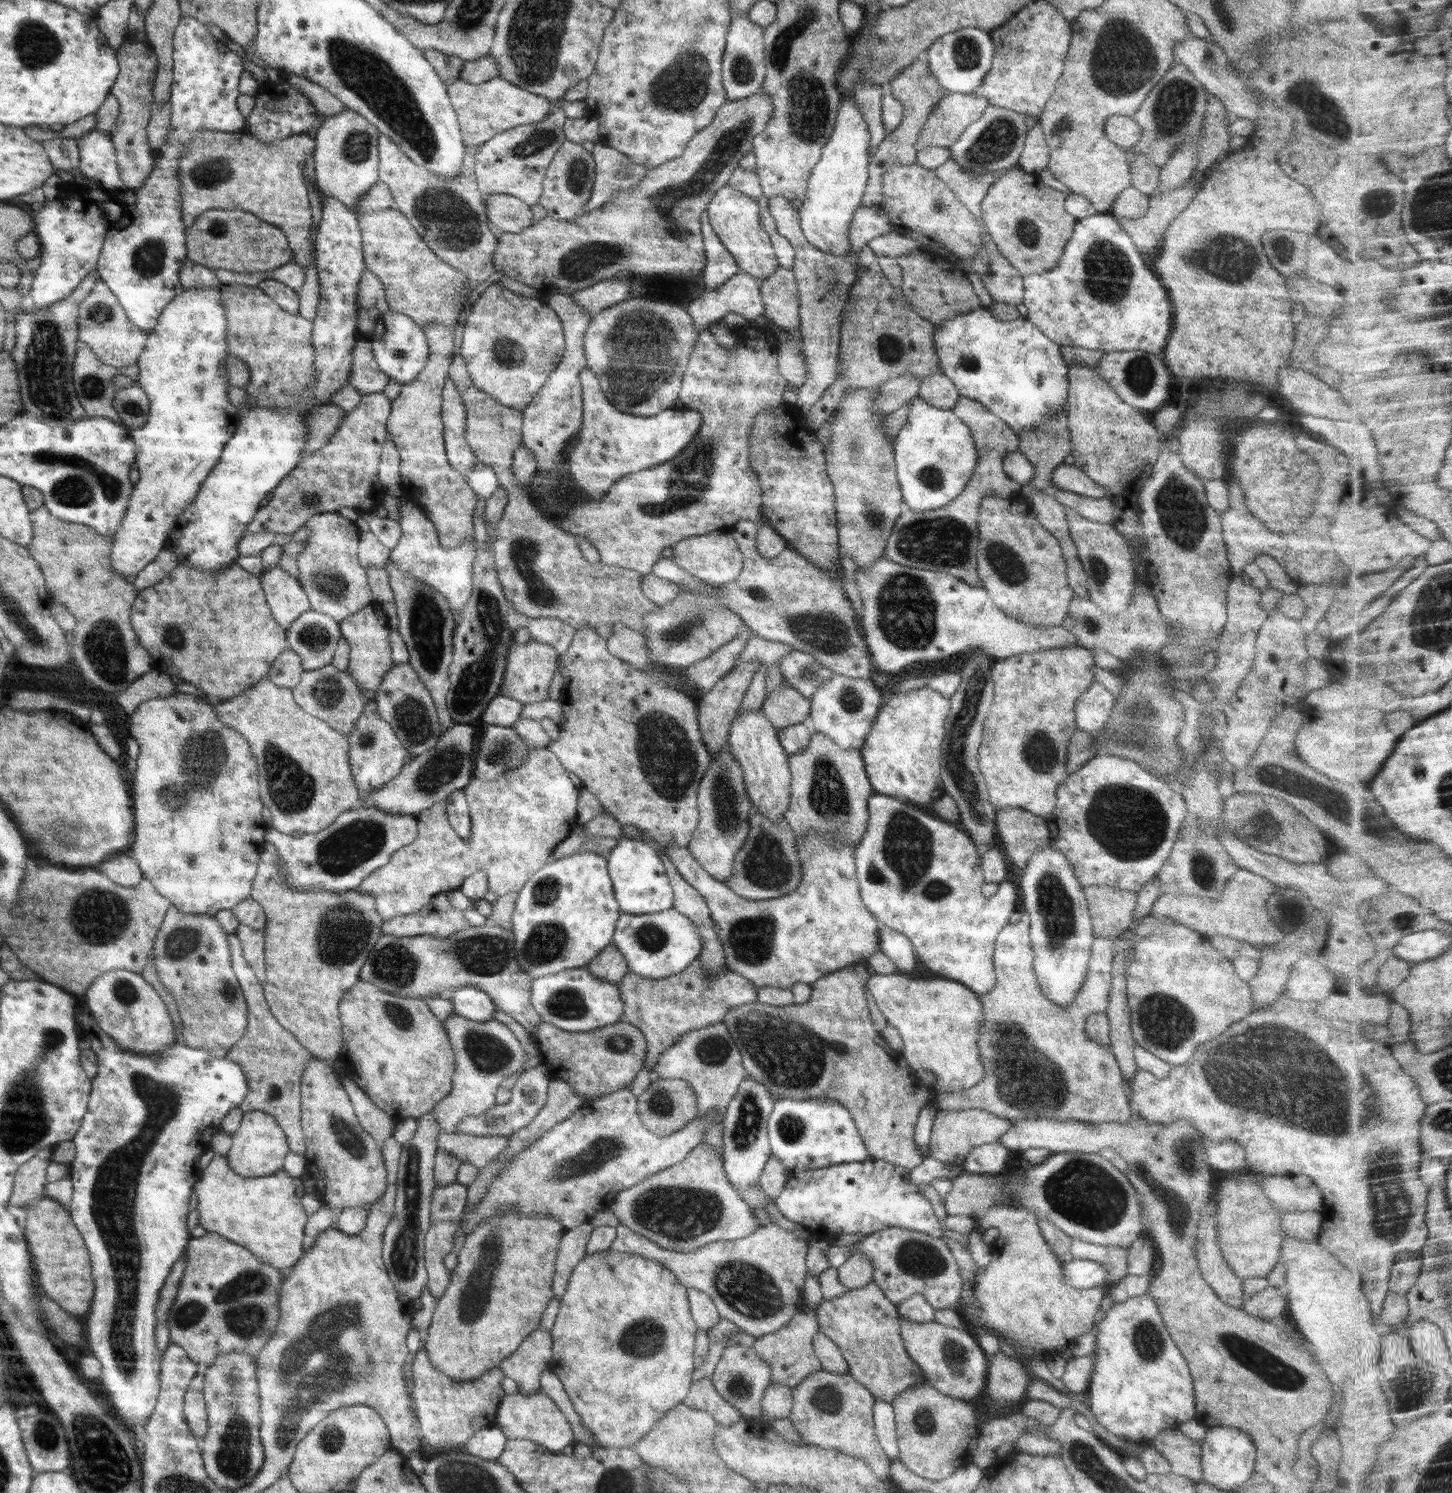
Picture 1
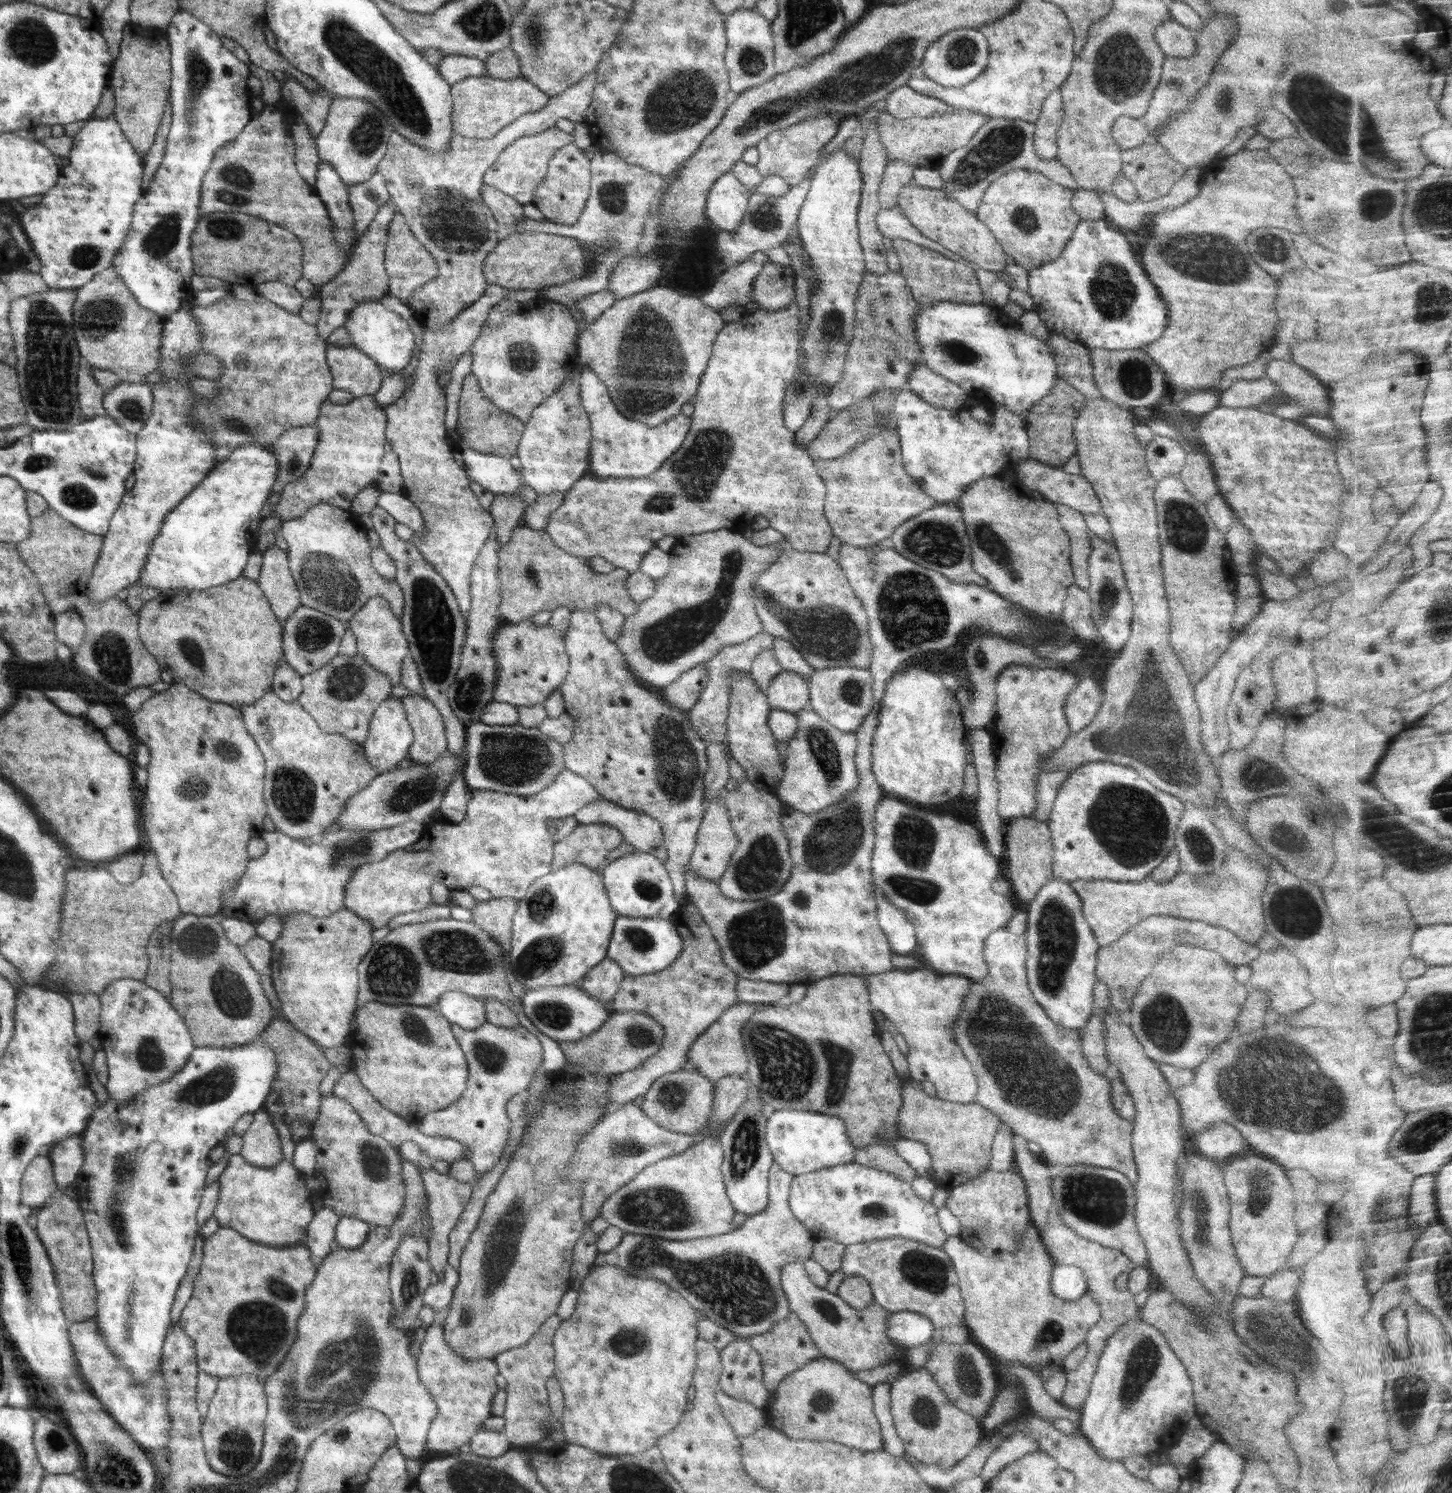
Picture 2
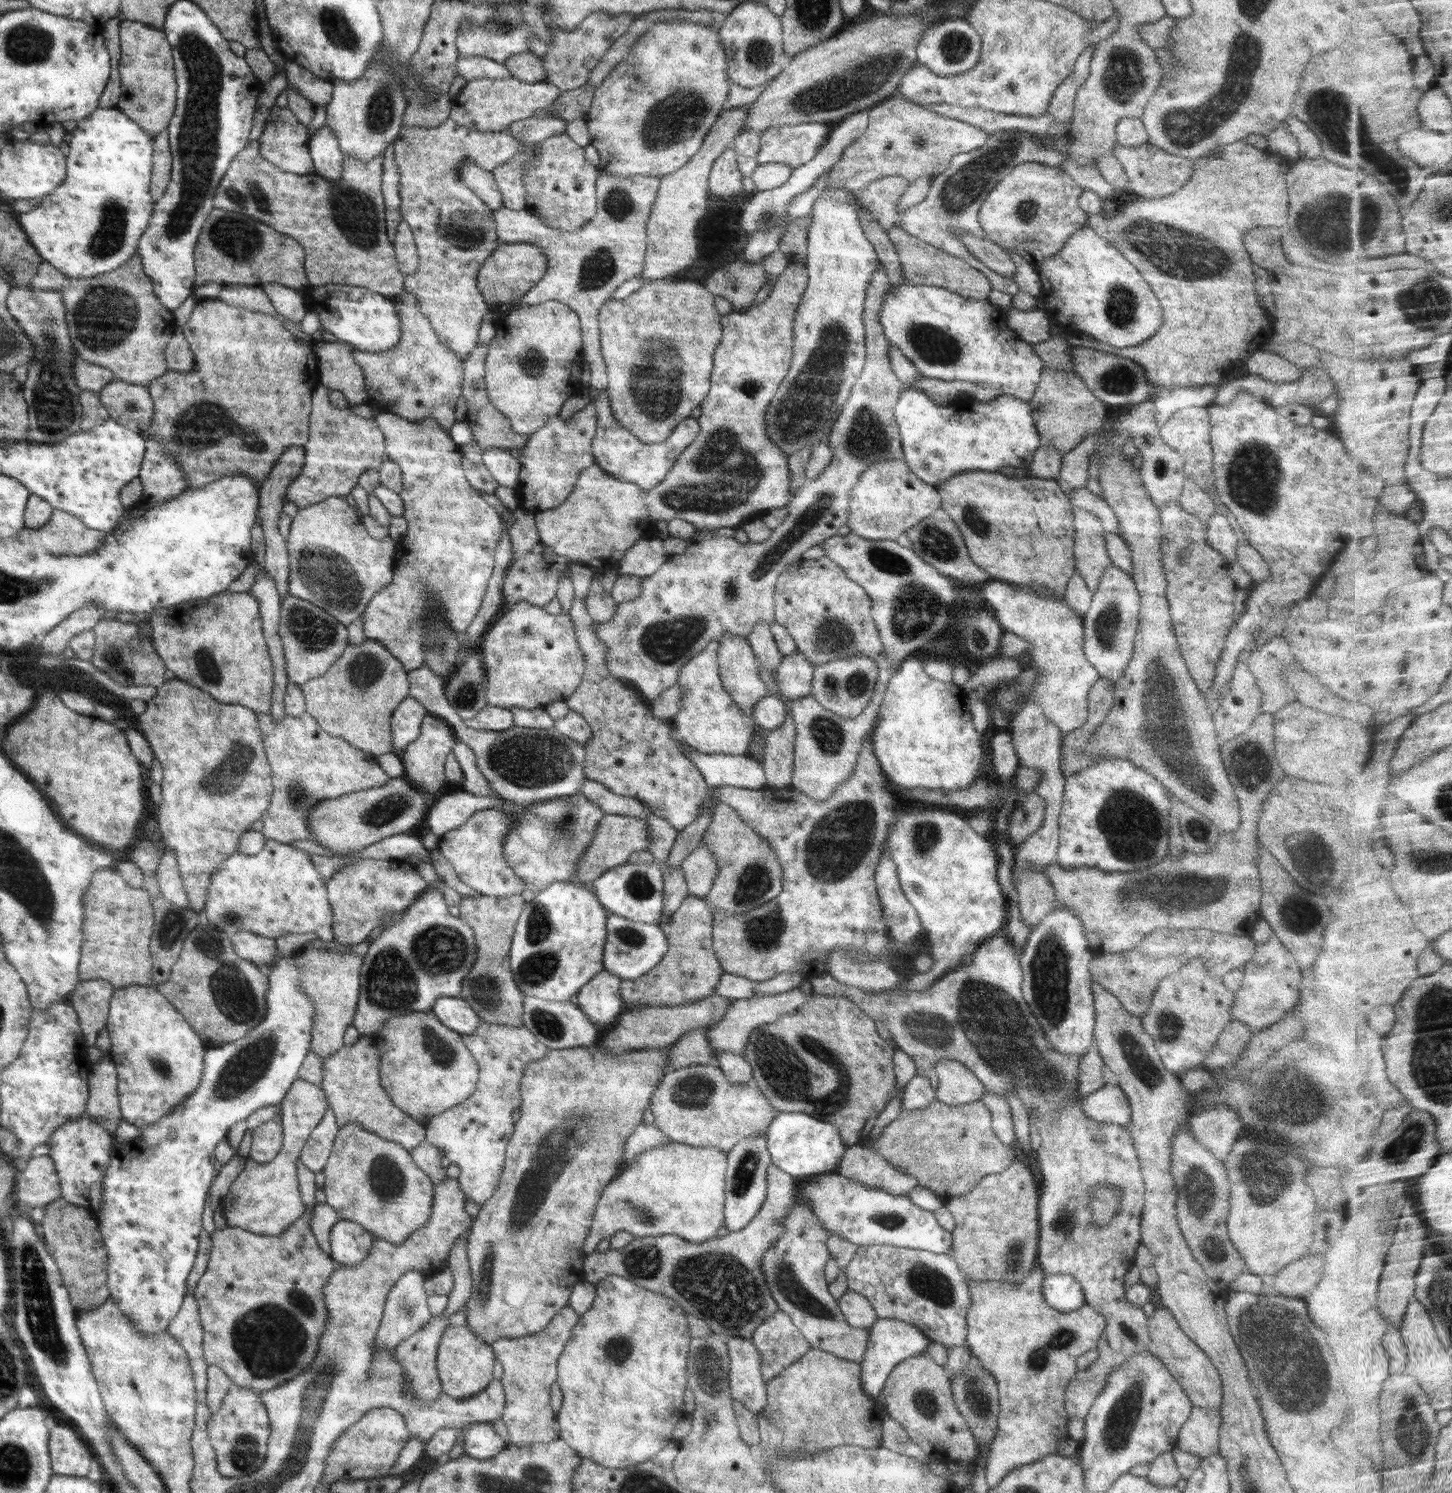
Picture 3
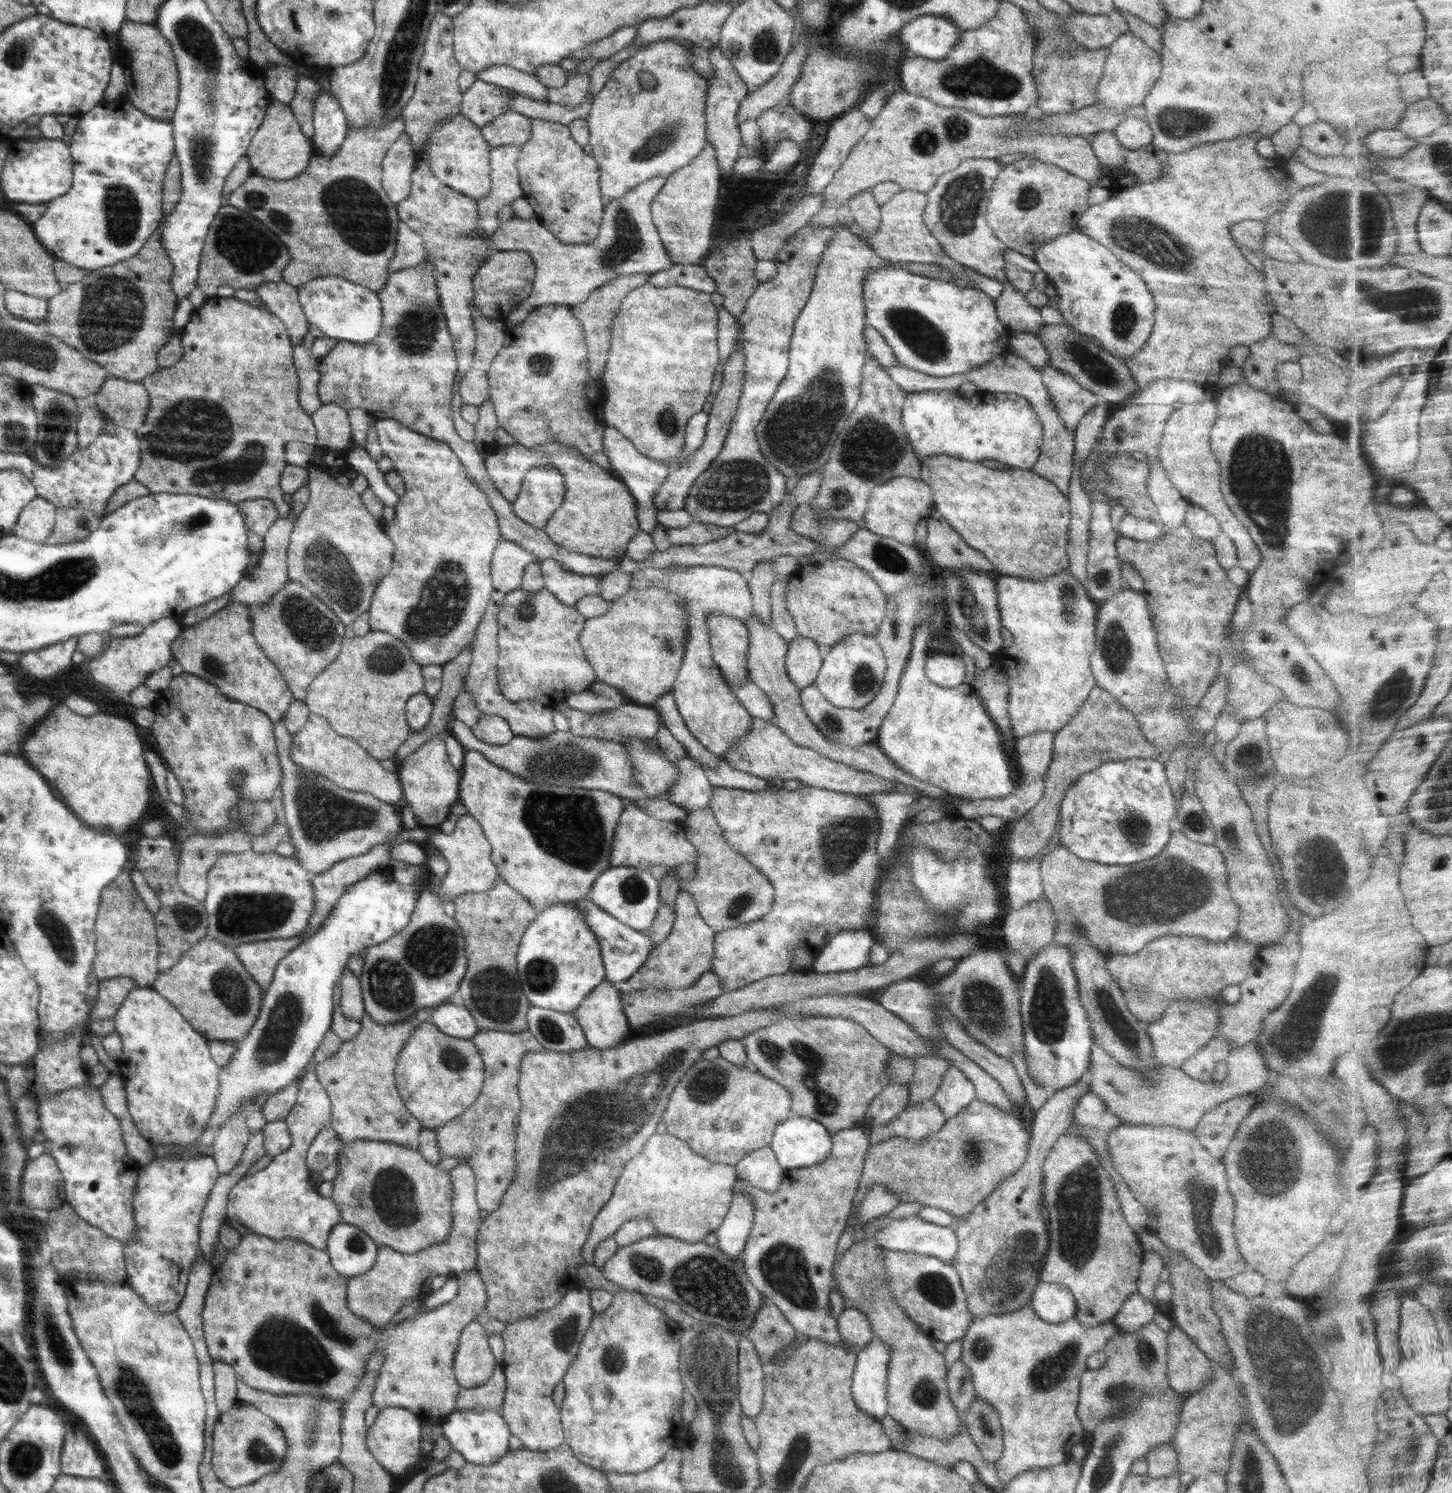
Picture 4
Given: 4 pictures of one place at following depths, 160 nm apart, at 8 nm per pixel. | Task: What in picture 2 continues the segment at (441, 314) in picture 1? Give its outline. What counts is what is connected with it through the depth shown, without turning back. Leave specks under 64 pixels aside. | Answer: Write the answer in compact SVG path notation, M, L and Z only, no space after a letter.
M396 212L388 229L388 240L385 248L385 269L389 276L389 294L394 294L409 308L409 298L423 284L434 280L437 275L437 262L433 255L412 234L404 216Z

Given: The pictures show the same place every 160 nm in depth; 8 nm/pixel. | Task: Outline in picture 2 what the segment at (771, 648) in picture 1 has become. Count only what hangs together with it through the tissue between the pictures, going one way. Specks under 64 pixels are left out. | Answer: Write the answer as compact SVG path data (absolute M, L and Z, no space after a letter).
M766 632L757 634L754 638L748 639L742 644L735 644L732 646L722 647L710 660L703 663L707 674L707 681L705 682L704 690L700 693L700 698L696 701L696 704L687 711L687 717L692 727L693 732L701 738L705 744L710 740L726 740L726 744L729 746L727 740L727 716L729 713L729 682L731 678L736 674L748 674L751 672L751 666L756 655L759 655L760 651L768 649L771 651L773 647L773 640L775 638Z

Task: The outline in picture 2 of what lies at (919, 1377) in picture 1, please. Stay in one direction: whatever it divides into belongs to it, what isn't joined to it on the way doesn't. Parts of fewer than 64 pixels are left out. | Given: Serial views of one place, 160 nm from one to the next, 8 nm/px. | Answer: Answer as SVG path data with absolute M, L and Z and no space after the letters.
M789 1262L781 1270L781 1287L788 1299L791 1312L806 1325L814 1345L822 1356L834 1359L846 1369L856 1372L872 1370L888 1364L902 1364L902 1375L912 1370L907 1363L906 1349L894 1343L888 1337L888 1318L890 1310L886 1310L874 1300L868 1307L856 1310L846 1304L837 1294L818 1288L810 1280L804 1262Z

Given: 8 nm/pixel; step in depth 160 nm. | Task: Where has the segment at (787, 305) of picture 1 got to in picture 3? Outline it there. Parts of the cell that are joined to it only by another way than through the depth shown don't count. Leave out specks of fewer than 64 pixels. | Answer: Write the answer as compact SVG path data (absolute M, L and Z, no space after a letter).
M739 261L707 274L703 285L714 295L726 298L734 311L747 309L766 282L766 271L760 263Z

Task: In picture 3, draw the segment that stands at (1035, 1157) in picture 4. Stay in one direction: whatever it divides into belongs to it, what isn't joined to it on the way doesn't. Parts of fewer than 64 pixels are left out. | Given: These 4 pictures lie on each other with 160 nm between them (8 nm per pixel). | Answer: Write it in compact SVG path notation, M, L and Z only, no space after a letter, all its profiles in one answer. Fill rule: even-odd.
M1091 1045L1089 1051L1083 1056L1080 1056L1078 1065L1078 1097L1085 1098L1087 1094L1094 1092L1096 1089L1102 1088L1105 1085L1106 1078L1102 1074L1105 1062L1102 1057L1096 1052L1097 1046ZM1015 1160L1001 1173L988 1174L964 1196L953 1196L944 1201L944 1206L955 1218L951 1232L953 1243L950 1254L957 1262L965 1278L973 1280L1003 1280L1003 1282L1022 1282L1035 1267L1039 1253L1039 1195L1037 1182L1031 1167Z

